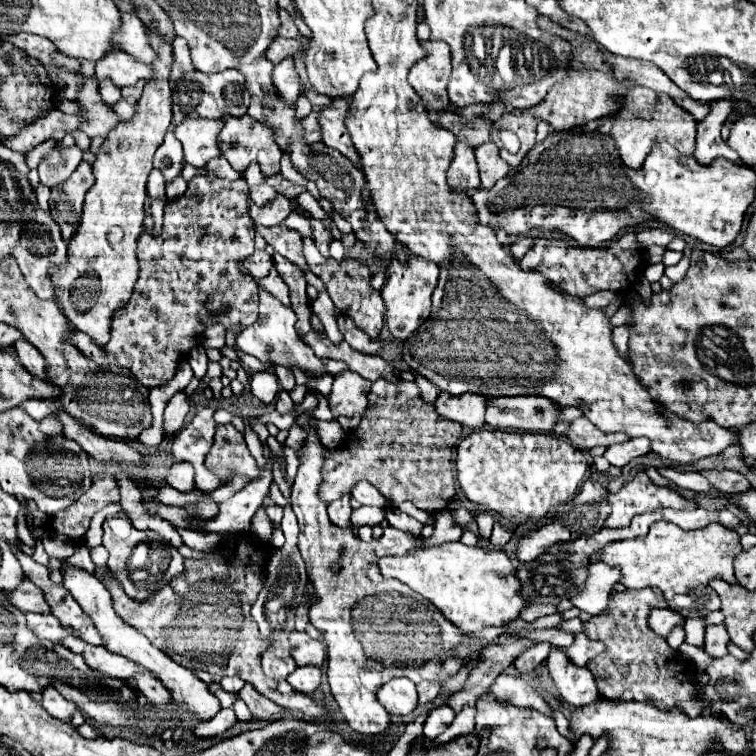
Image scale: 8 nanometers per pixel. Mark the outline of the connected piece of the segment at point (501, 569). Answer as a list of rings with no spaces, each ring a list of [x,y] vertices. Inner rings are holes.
[[[456,541],[414,549],[400,557],[382,557],[378,567],[384,577],[394,577],[428,599],[462,633],[482,631],[484,627],[506,627],[508,621],[520,617],[520,609],[526,605],[518,595],[516,567],[504,551],[468,547]]]

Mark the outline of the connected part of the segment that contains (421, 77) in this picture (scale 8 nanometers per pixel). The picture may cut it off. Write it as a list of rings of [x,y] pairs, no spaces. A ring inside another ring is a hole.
[[[422,41],[426,57],[414,63],[408,83],[424,101],[428,113],[440,113],[449,104],[448,82],[451,74],[450,47],[444,41]]]

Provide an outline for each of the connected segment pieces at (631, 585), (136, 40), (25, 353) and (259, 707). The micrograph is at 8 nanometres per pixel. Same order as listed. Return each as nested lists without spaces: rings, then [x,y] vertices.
[[[658,521],[650,527],[650,533],[644,539],[608,543],[600,551],[600,561],[620,569],[618,583],[622,583],[626,589],[658,587],[664,593],[670,609],[676,609],[676,613],[690,619],[706,617],[708,613],[720,609],[718,593],[708,587],[708,581],[716,577],[736,583],[732,563],[740,551],[740,537],[724,525],[712,523],[706,529],[684,531],[674,523]]]
[[[122,13],[122,31],[118,31],[114,43],[118,43],[118,47],[114,47],[116,51],[128,53],[140,63],[152,63],[156,59],[154,49],[148,45],[146,25],[136,15]]]
[[[18,339],[14,343],[14,351],[16,351],[22,367],[26,367],[26,371],[30,371],[36,377],[44,377],[46,361],[38,349],[34,349],[26,339]]]
[[[246,685],[242,689],[242,701],[250,707],[254,719],[260,719],[260,721],[272,721],[272,719],[276,719],[278,713],[284,711],[280,705],[276,705],[270,699],[262,697],[252,685]]]

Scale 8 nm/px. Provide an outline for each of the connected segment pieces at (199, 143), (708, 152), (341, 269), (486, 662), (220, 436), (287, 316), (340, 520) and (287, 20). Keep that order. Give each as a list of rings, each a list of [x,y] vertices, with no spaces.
[[[184,119],[174,134],[184,147],[186,163],[204,167],[212,157],[220,155],[216,137],[222,129],[220,119]]]
[[[730,97],[716,99],[714,103],[710,103],[710,113],[698,123],[696,151],[694,151],[694,159],[698,159],[698,163],[710,165],[718,157],[724,157],[732,163],[740,161],[738,153],[730,151],[726,141],[722,141],[722,137],[720,137],[720,129],[726,123],[728,115],[734,113],[736,103],[738,103],[738,99],[730,99]]]
[[[302,237],[302,239],[304,239],[304,259],[306,259],[310,271],[324,281],[326,291],[328,291],[330,299],[334,301],[336,309],[340,313],[344,313],[346,317],[350,317],[360,331],[364,331],[372,339],[378,337],[378,333],[384,325],[384,301],[382,301],[380,293],[372,291],[372,287],[370,287],[372,275],[370,275],[368,267],[354,259],[346,259],[342,263],[338,263],[336,259],[326,259],[318,253],[318,249],[310,237]]]
[[[504,633],[498,637],[498,645],[492,645],[488,649],[484,649],[480,653],[480,657],[476,659],[476,667],[472,669],[466,685],[452,693],[446,699],[446,705],[452,707],[454,713],[460,713],[466,705],[474,707],[478,693],[486,693],[494,679],[512,665],[512,661],[516,659],[516,655],[520,655],[524,649],[532,647],[534,641],[528,639],[516,639],[512,633]]]
[[[230,423],[216,427],[214,445],[208,451],[204,465],[218,477],[220,485],[232,483],[236,475],[242,475],[248,481],[254,481],[260,475],[256,459],[250,455],[244,443],[244,435],[236,431]]]
[[[260,291],[260,307],[258,307],[258,321],[250,327],[246,327],[240,337],[236,339],[236,345],[240,345],[240,349],[244,353],[250,353],[262,361],[274,361],[278,365],[294,365],[298,369],[310,369],[310,371],[322,371],[324,369],[324,361],[320,361],[314,351],[302,343],[300,335],[296,333],[296,315],[290,307],[284,307],[274,295],[270,295],[268,291]]]
[[[351,494],[340,497],[338,501],[328,505],[328,515],[330,521],[338,527],[348,527],[350,525],[350,513],[352,513],[352,505],[350,504]]]
[[[280,9],[280,21],[282,21],[282,23],[280,23],[278,35],[280,35],[280,37],[290,37],[290,39],[294,39],[294,35],[298,35],[298,29],[296,29],[292,17],[290,17],[284,9]]]

